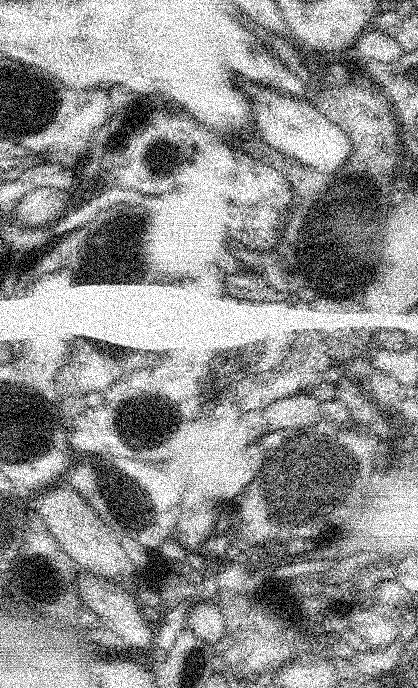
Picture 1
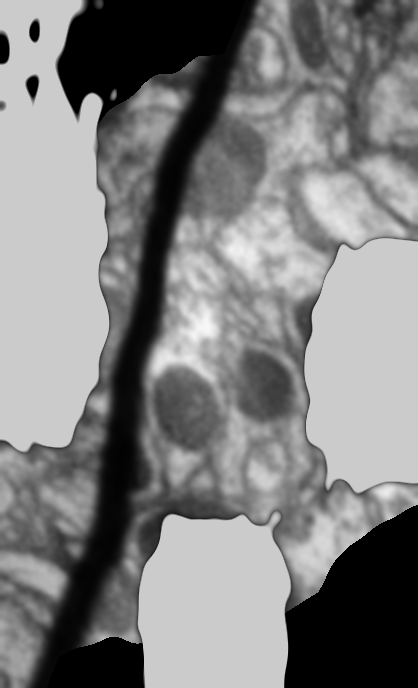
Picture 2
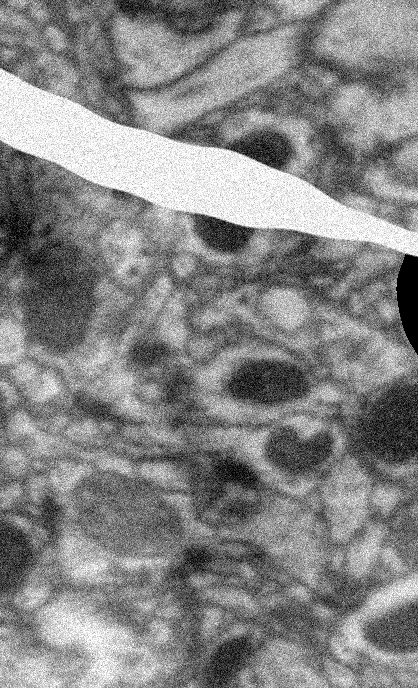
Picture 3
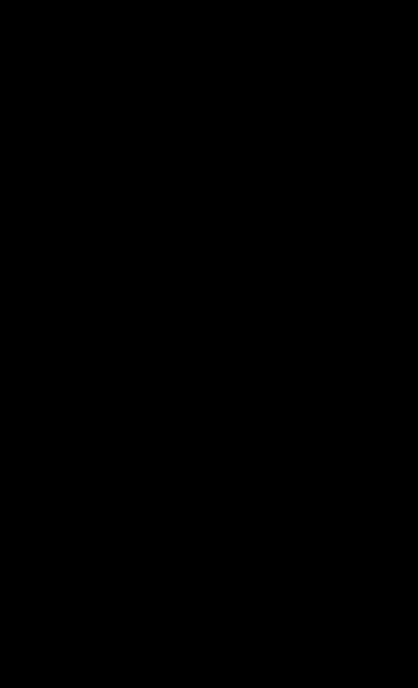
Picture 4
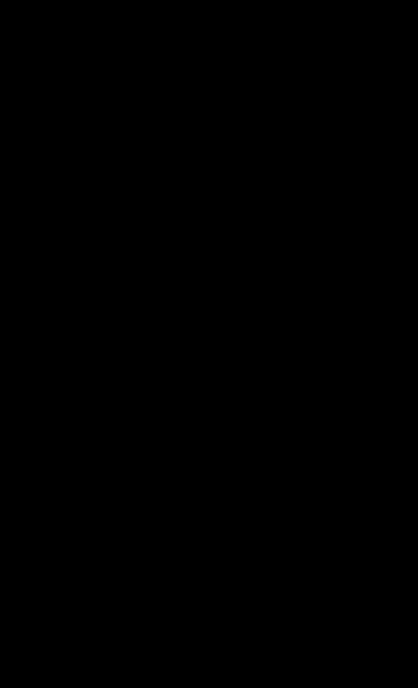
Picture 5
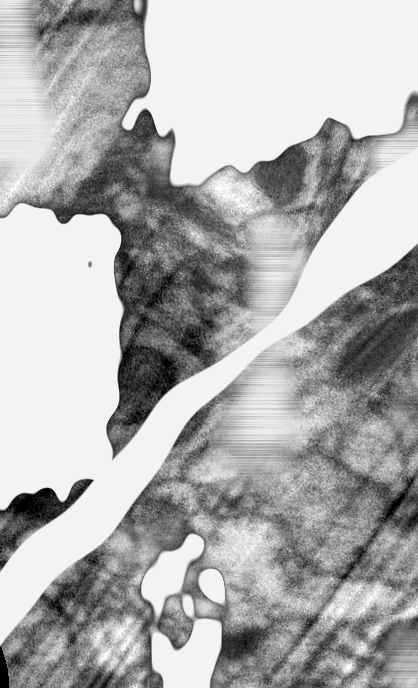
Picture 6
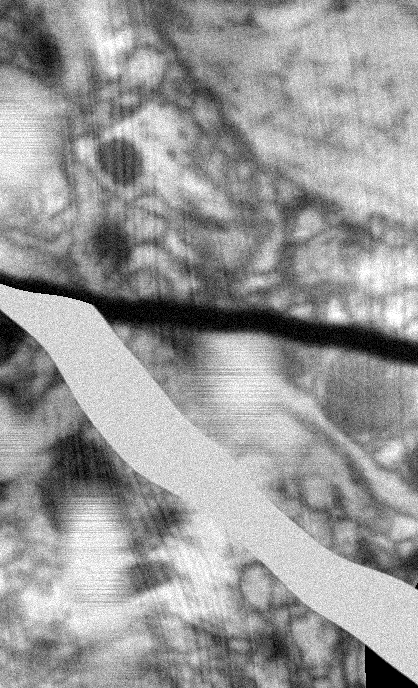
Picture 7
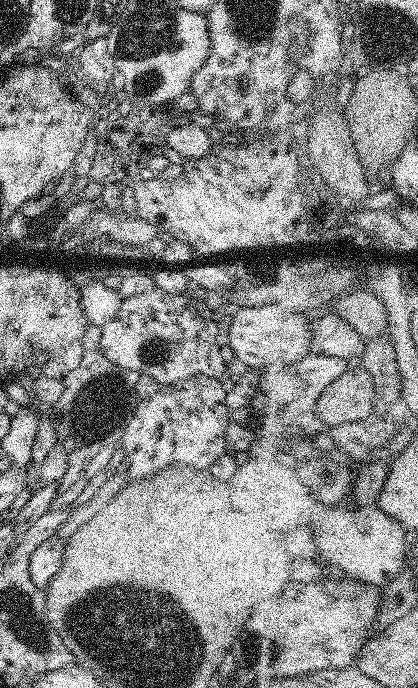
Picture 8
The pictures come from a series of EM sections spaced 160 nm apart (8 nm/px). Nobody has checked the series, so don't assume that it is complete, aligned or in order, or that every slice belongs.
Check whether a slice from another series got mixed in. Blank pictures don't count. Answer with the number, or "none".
8

